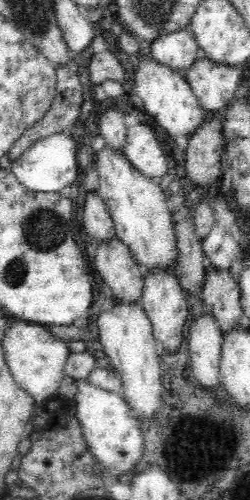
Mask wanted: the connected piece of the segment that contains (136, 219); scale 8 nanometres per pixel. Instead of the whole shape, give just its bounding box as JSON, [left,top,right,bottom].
[95,145,176,272]

